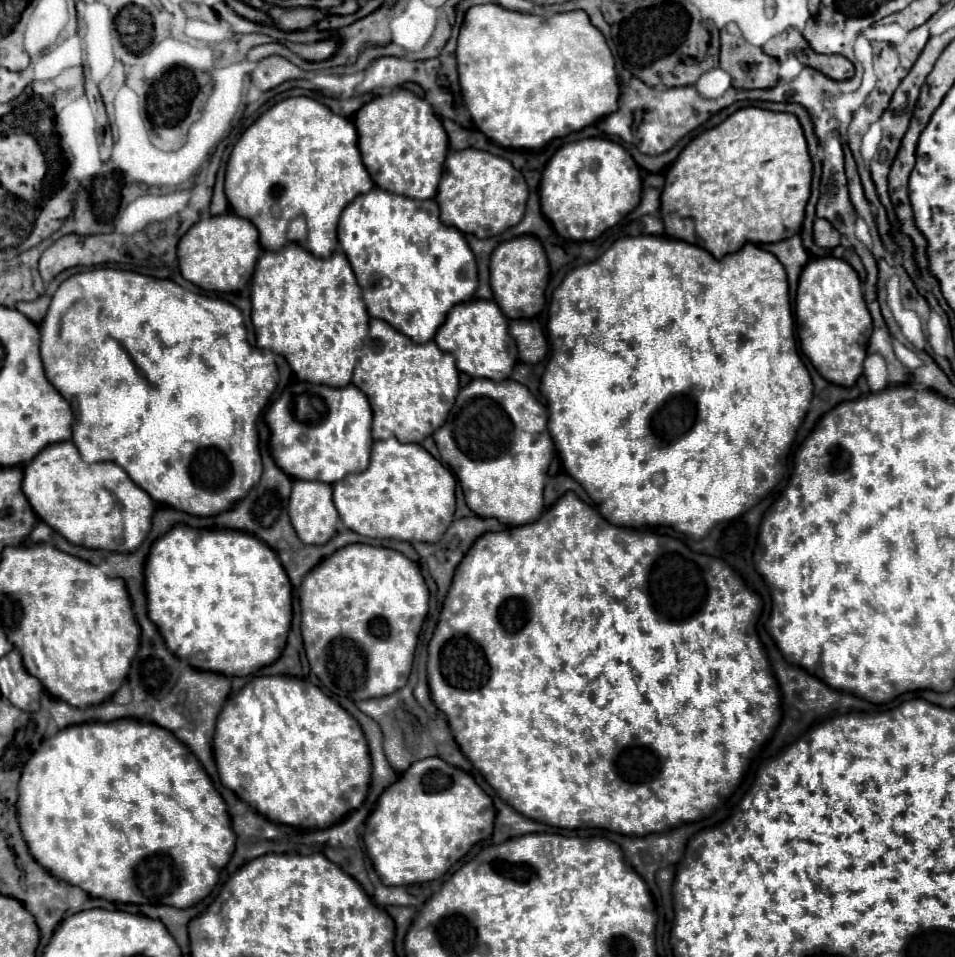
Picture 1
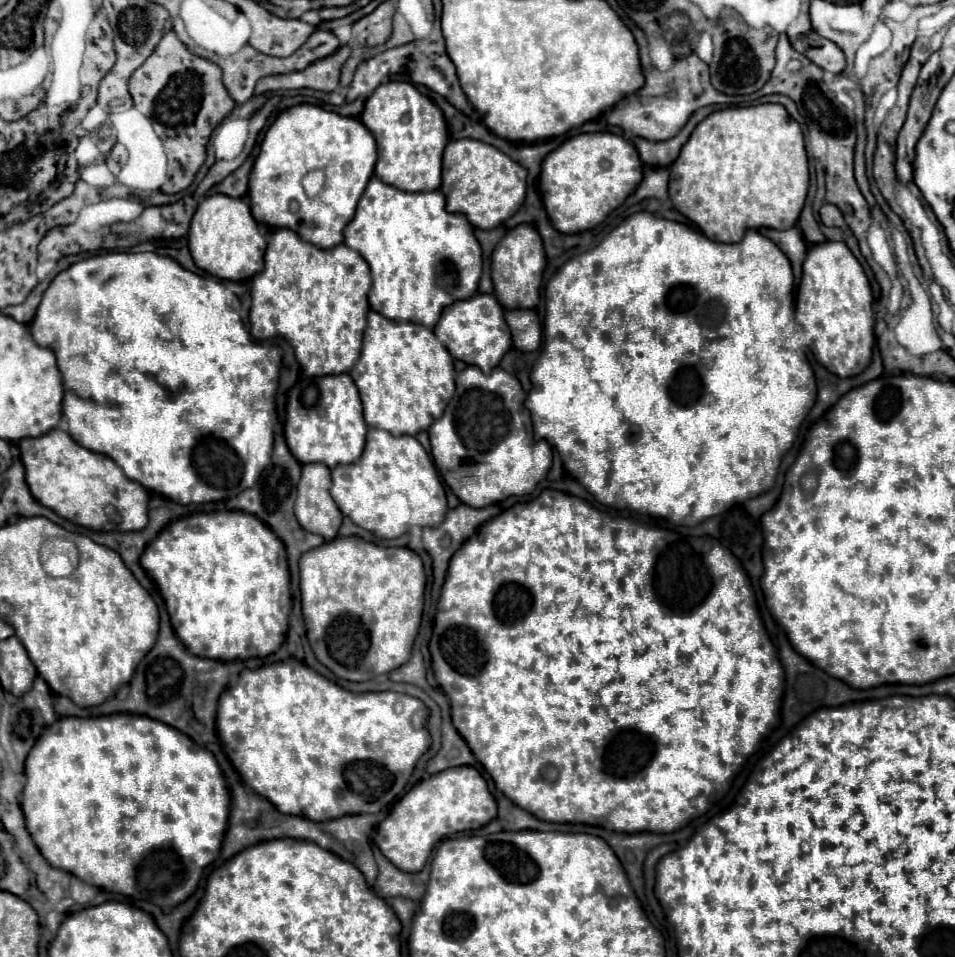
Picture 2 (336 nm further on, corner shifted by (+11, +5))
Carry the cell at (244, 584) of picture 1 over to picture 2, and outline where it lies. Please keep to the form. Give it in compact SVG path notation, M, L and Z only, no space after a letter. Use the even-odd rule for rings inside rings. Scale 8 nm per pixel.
M223 510L223 512L213 512L213 514L193 514L187 518L179 518L171 522L167 528L159 532L159 536L145 548L141 556L141 566L147 570L147 574L155 580L155 584L161 590L161 596L167 604L167 612L173 624L173 630L177 638L185 644L189 652L201 658L211 658L211 660L247 660L247 658L265 658L273 654L285 640L287 634L287 616L291 612L291 592L289 592L289 568L287 568L287 554L283 542L273 534L273 530L257 516L249 516L247 512L237 512L237 510Z

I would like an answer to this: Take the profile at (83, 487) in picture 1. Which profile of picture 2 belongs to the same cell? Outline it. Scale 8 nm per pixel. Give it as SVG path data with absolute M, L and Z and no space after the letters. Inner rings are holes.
M55 428L39 438L21 440L19 450L25 466L25 480L33 498L57 512L61 518L95 532L131 532L145 528L149 492L135 480L125 478L121 468L111 458L81 448L61 428ZM107 506L119 514L119 522L107 514Z

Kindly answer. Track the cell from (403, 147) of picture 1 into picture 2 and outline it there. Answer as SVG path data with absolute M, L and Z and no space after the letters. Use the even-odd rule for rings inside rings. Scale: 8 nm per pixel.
M387 82L367 98L361 122L377 142L375 176L405 192L429 192L441 186L441 158L449 140L443 112L409 82Z

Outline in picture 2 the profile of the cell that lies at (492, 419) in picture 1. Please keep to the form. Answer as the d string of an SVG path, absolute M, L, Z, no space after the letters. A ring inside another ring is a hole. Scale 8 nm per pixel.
M467 366L457 376L457 386L445 414L429 428L431 454L447 486L471 508L485 508L509 496L531 494L547 476L553 452L545 440L535 440L533 436L519 380L503 368L485 374L477 366Z

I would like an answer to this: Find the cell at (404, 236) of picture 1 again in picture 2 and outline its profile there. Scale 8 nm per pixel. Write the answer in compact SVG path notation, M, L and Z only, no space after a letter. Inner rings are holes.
M375 176L369 180L353 220L343 230L345 244L357 250L371 268L373 288L369 292L371 310L385 318L399 322L413 322L433 328L441 316L441 310L453 300L467 300L477 292L481 276L481 246L473 236L473 226L461 214L449 214L445 210L445 196L435 192L403 192Z

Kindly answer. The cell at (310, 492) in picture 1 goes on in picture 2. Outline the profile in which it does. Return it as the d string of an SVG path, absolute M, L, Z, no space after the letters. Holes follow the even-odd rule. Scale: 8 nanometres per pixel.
M305 464L297 486L295 516L307 532L335 538L343 514L333 502L329 488L331 488L329 468L325 468L325 464Z

